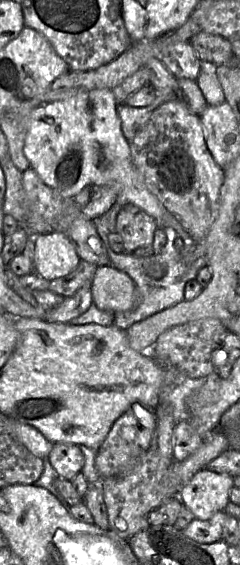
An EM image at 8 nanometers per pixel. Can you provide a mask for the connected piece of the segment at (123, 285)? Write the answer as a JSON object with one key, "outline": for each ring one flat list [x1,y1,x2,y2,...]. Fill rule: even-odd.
{"outline":[[111,265,98,266,92,281,92,303,114,314,132,310,138,303,135,283]]}

